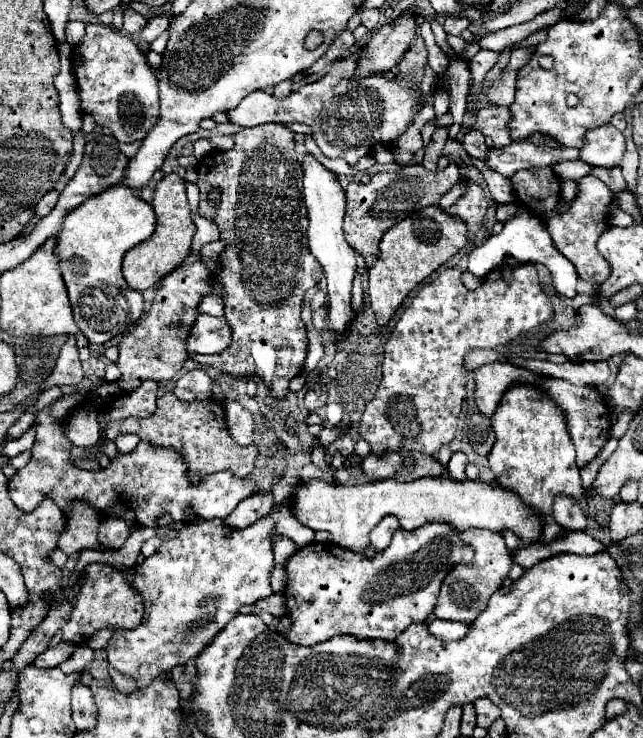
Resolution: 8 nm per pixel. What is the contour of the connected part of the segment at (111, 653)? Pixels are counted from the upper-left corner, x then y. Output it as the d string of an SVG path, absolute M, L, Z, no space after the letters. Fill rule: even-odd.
M288 499L272 507L272 511L266 517L258 519L254 525L246 529L228 529L224 521L216 519L212 521L200 519L182 525L178 539L164 541L154 555L146 557L140 565L136 565L132 587L138 591L138 595L144 601L144 617L142 623L134 629L114 631L106 647L110 667L132 677L138 687L148 687L148 683L152 683L158 675L168 673L176 665L184 665L196 659L196 655L200 655L200 651L238 613L242 605L252 605L272 595L270 587L270 577L274 569L272 545L278 535L292 539L296 545L308 545L314 541L314 531L310 527L304 527L302 523L296 523L296 517L292 515L292 511L288 511Z

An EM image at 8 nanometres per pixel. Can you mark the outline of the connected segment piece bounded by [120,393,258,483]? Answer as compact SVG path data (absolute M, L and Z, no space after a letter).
M166 393L158 399L158 409L152 417L146 419L124 419L120 433L134 433L142 441L154 447L168 447L180 453L188 465L190 483L198 483L204 475L216 471L232 471L238 477L246 477L254 469L254 459L258 451L248 451L248 447L240 447L228 433L224 407L220 401L204 399L204 401L180 401L174 393Z

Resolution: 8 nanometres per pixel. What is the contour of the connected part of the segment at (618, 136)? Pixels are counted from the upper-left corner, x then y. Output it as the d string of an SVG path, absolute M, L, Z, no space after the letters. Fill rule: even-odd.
M604 125L588 131L584 147L580 149L580 161L590 163L594 167L618 167L624 153L624 135L616 127Z

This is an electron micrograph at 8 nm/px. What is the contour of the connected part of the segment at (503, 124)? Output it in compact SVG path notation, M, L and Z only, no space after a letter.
M488 105L488 107L478 111L472 127L480 129L486 137L492 137L496 147L504 147L504 145L512 143L512 137L508 131L508 119L510 117L512 117L512 113L508 111L508 107Z

